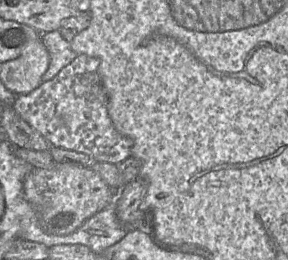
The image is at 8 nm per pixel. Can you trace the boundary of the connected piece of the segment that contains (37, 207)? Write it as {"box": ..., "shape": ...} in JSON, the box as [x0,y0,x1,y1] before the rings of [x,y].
{"box":[23,163,116,235],"shape":[[[57,163],[53,168],[34,167],[24,177],[23,196],[33,207],[40,227],[51,235],[69,235],[94,214],[113,205],[116,191],[91,168]]]}

